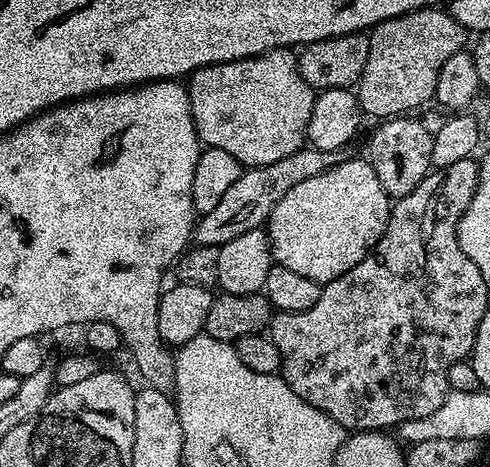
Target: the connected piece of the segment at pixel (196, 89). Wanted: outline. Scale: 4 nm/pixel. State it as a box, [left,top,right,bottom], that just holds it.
[186,48,317,168]

